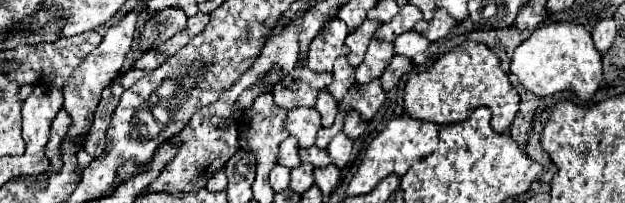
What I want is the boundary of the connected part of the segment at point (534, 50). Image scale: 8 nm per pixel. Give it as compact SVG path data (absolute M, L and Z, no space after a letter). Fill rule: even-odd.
M551 22L537 28L521 42L511 58L511 74L535 96L549 96L561 90L571 90L589 100L601 84L601 54L593 46L589 30L571 22Z

